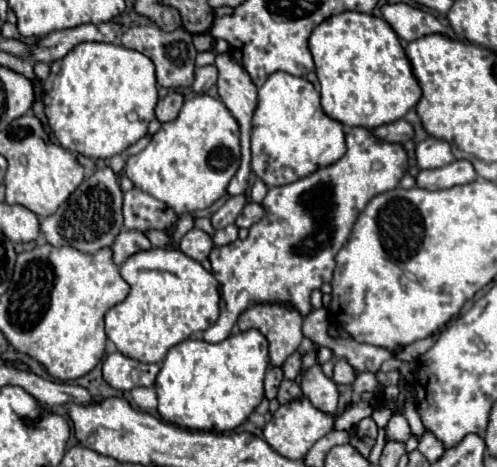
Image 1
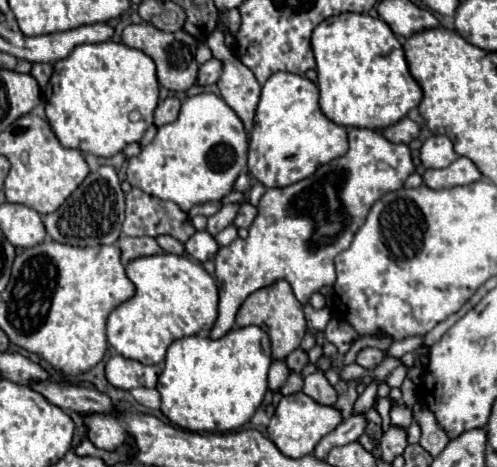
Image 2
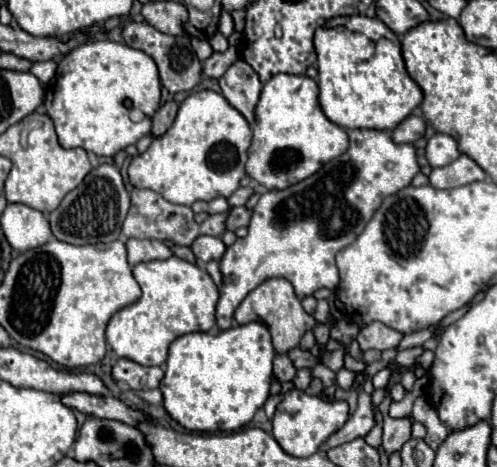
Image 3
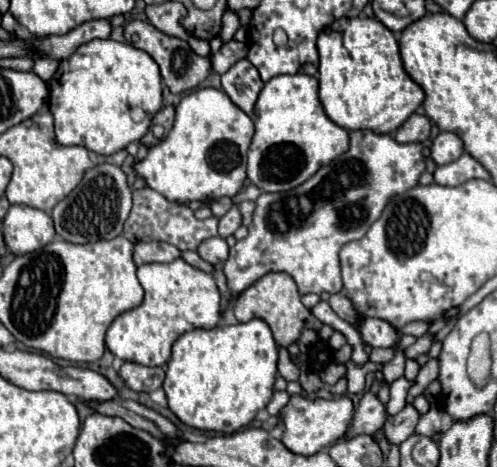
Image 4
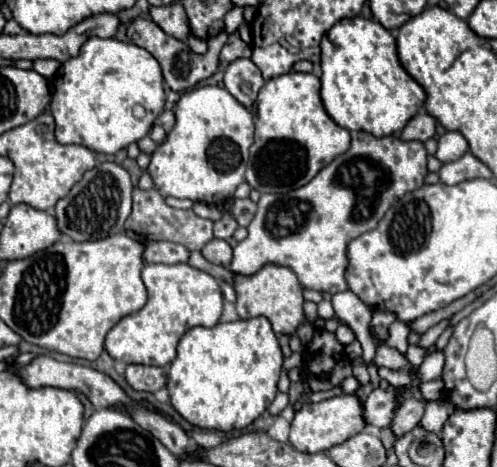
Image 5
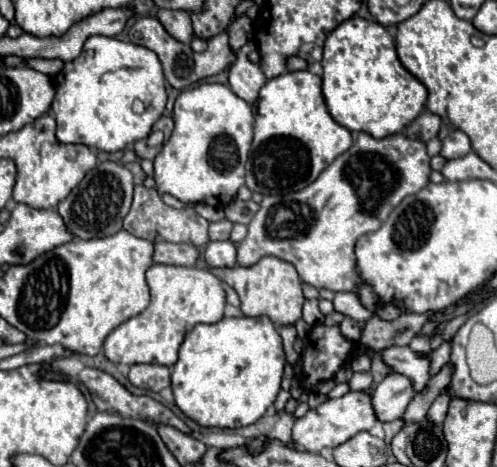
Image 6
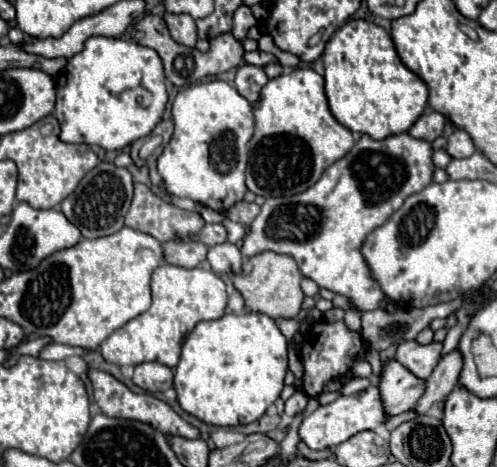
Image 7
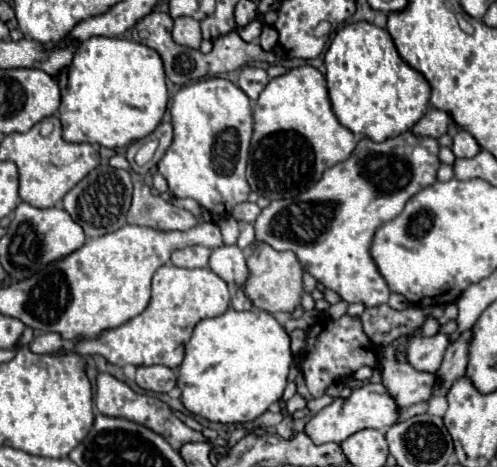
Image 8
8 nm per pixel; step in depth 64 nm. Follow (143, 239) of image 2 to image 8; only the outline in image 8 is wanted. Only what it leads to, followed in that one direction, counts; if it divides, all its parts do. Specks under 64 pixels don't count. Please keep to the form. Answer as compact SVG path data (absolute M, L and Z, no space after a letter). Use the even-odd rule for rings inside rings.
M188 246L182 250L174 250L170 262L180 268L206 268L210 252L212 250L206 246Z

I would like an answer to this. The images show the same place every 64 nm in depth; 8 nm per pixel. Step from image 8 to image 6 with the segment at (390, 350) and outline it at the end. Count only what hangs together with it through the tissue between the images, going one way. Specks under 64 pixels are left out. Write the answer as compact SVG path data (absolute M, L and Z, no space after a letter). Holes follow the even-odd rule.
M390 372L372 392L372 408L378 422L392 422L400 418L414 394L412 382L406 376Z

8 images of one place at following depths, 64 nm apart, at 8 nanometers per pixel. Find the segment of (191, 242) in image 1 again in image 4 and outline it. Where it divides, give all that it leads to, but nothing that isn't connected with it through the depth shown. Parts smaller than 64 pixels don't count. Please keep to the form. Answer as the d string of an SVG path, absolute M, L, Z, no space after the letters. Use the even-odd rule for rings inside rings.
M214 236L214 238L204 240L204 242L198 246L196 252L200 254L202 260L206 260L206 262L210 262L210 264L224 264L224 260L228 258L228 244L226 244L224 238Z

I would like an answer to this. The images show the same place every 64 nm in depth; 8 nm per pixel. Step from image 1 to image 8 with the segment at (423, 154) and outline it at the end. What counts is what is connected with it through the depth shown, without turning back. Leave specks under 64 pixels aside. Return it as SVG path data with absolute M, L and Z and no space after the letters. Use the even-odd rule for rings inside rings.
M460 130L452 140L454 140L452 152L454 152L456 158L472 158L472 156L476 156L480 152L478 142L466 130Z

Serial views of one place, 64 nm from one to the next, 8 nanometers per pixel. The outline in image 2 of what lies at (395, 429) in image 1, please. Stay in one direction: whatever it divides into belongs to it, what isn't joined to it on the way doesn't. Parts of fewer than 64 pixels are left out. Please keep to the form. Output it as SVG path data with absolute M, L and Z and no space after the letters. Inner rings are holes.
M392 406L390 410L390 422L394 428L406 430L412 424L412 412L406 406Z

